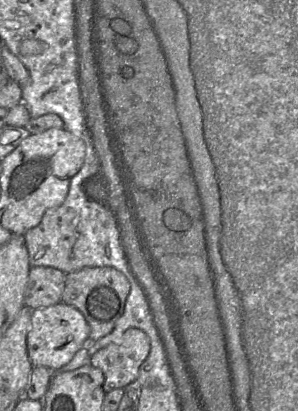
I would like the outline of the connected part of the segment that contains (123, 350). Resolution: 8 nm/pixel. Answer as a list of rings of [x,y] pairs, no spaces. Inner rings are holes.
[[[129,328],[116,342],[95,352],[90,364],[102,371],[104,392],[124,389],[135,381],[149,350],[150,342],[145,332]]]

